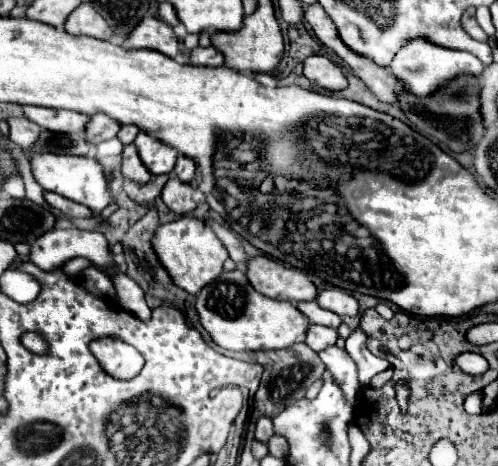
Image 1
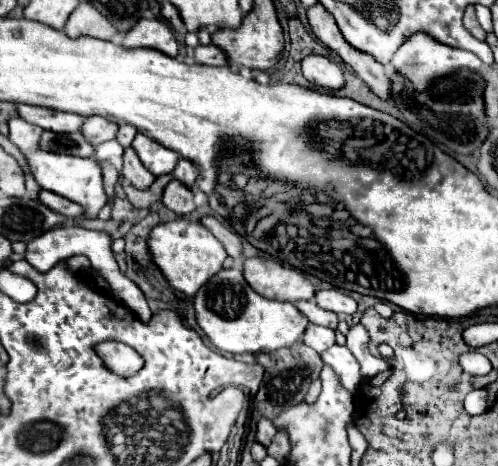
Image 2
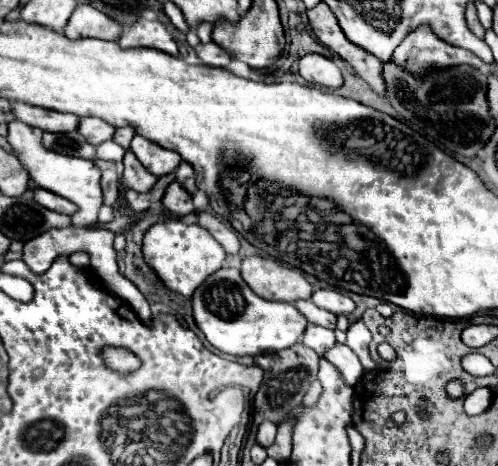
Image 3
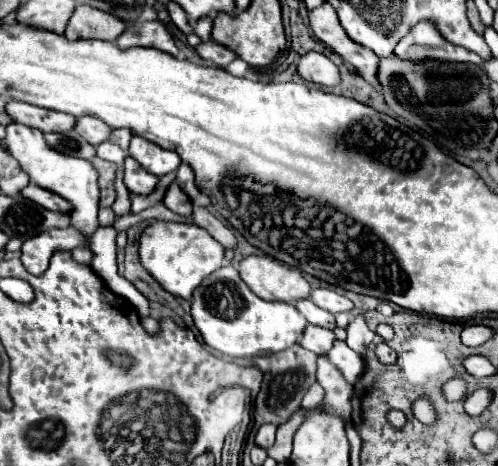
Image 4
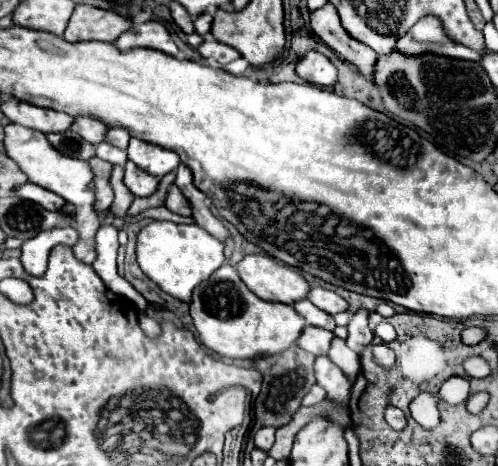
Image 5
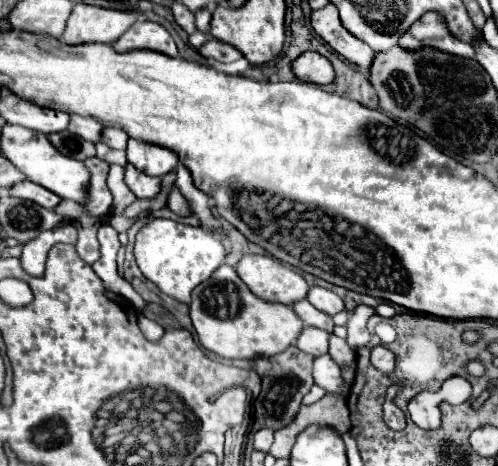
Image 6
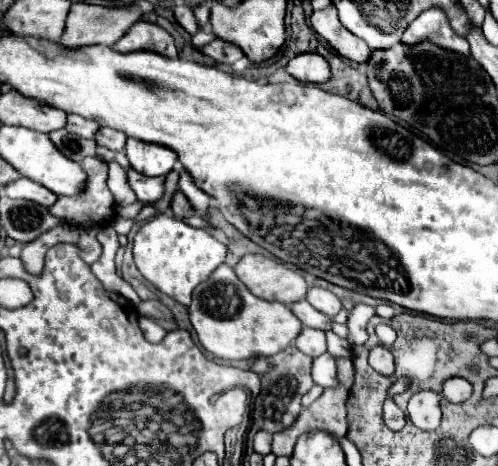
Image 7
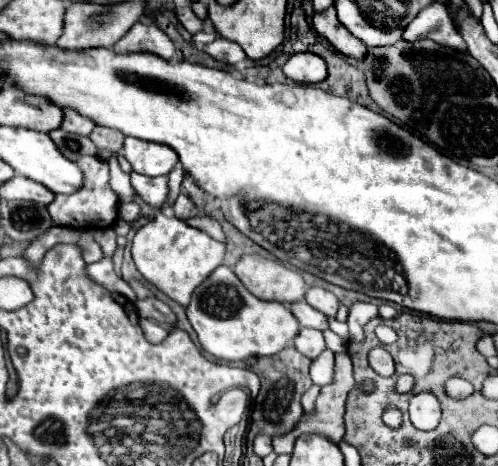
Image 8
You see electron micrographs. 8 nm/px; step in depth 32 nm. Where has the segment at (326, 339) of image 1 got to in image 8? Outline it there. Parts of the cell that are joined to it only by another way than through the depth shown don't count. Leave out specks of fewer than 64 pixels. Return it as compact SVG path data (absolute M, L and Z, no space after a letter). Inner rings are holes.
M300 328L298 336L294 340L294 346L296 346L298 352L302 352L304 356L308 356L312 360L326 350L322 332L320 330L314 330L314 328Z

